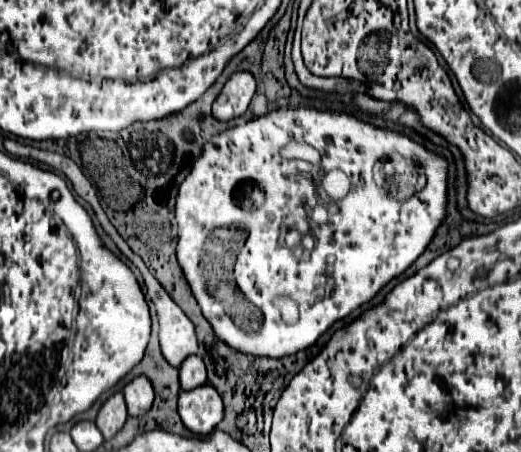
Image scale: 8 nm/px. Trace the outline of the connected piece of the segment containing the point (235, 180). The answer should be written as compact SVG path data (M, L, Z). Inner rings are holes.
M306 106L280 108L258 120L250 120L216 134L204 146L204 152L194 162L190 176L182 182L176 200L178 262L206 320L212 324L222 342L244 354L282 358L312 346L336 320L346 318L352 310L372 300L386 282L402 274L430 244L438 224L444 218L444 208L446 162L412 142L405 131L378 128L344 112L322 112ZM292 140L312 142L312 146L322 154L324 170L338 168L348 174L350 192L336 202L334 212L320 202L316 192L318 186L312 180L310 170L306 170L304 160L280 160L280 150ZM228 226L236 226L248 234L232 266L232 272L236 272L232 274L232 286L224 282L224 272L220 272L222 266L208 266L204 250L212 230ZM282 292L298 300L298 324L286 324L278 308L270 304L270 300Z

